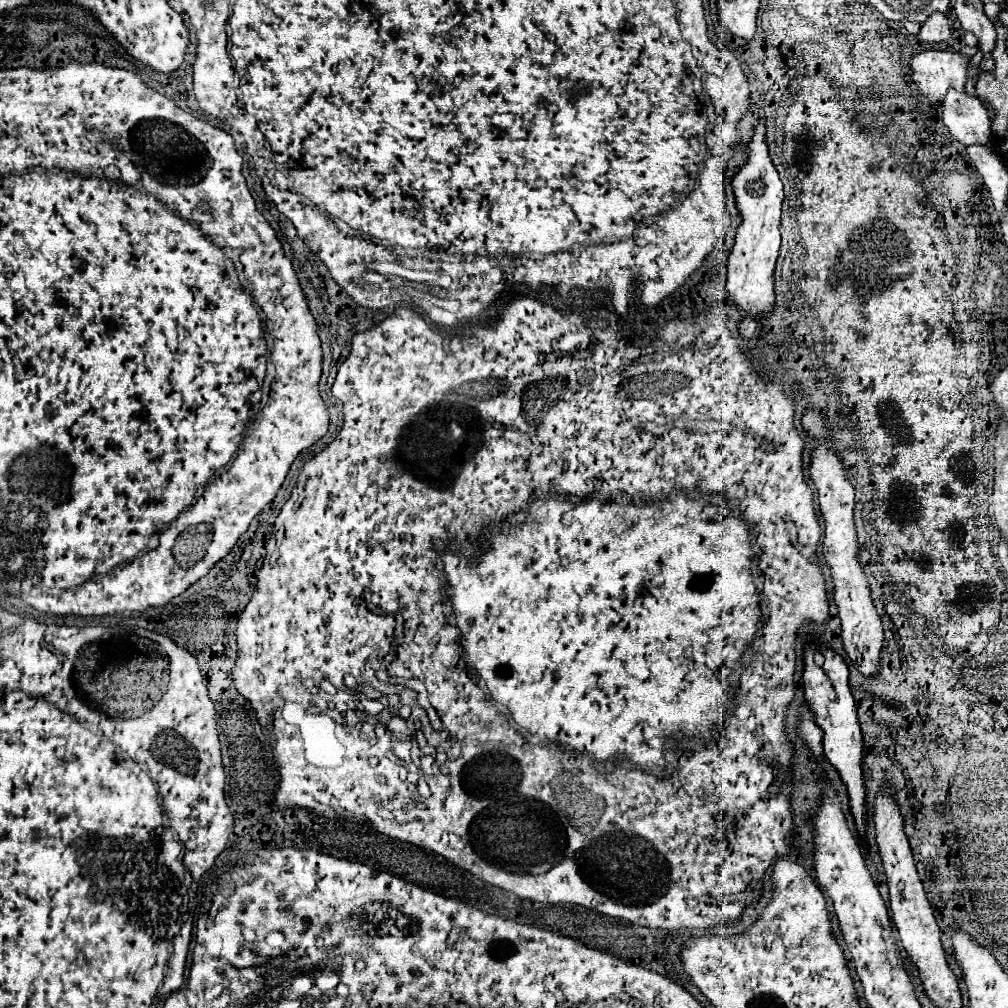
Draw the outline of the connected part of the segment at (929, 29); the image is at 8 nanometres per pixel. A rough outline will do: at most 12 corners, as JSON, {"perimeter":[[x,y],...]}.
{"perimeter":[[942,13],[930,15],[918,39],[940,43],[950,39],[950,23]]}

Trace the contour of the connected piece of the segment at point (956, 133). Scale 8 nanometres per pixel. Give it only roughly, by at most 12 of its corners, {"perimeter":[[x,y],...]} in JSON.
{"perimeter":[[950,89],[942,121],[962,145],[990,141],[976,97]]}

